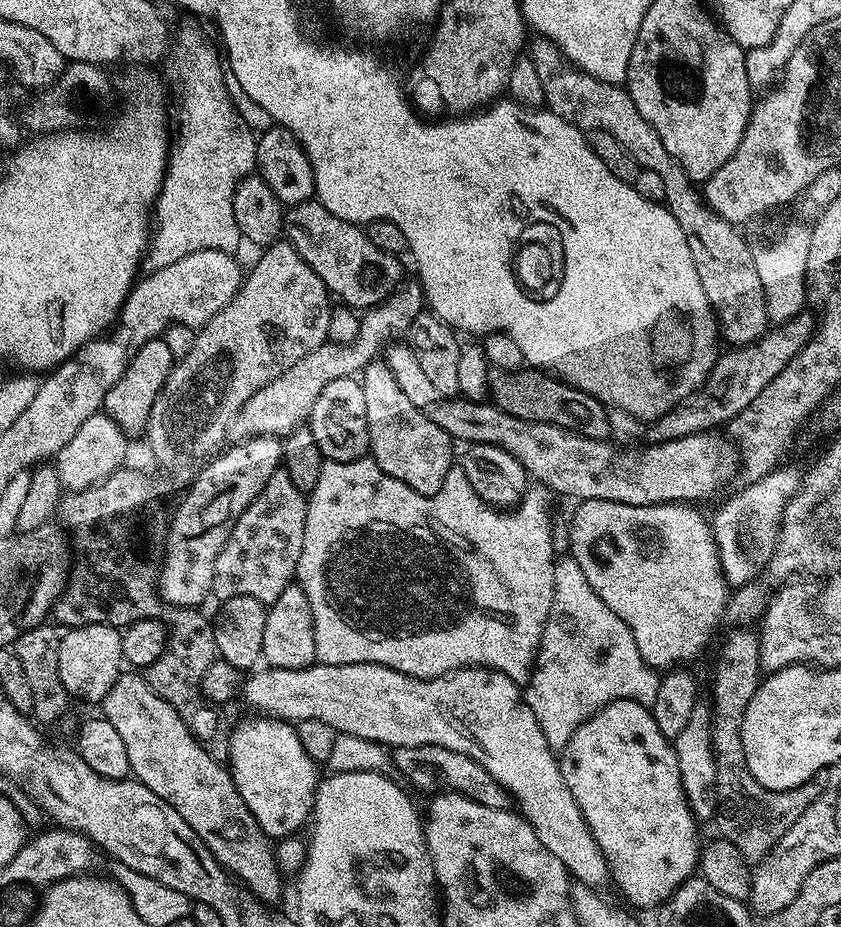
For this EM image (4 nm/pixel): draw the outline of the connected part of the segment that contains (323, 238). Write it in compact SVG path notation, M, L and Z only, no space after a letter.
M315 198L287 209L284 232L287 241L322 278L329 293L333 297L341 296L344 299L341 301L353 310L376 307L388 299L405 279L401 257L378 250L361 225L338 218L338 214L330 214L330 210Z

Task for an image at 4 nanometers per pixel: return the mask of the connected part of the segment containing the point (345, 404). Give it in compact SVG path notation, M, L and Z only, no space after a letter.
M350 376L330 382L322 394L318 394L318 402L314 402L306 424L314 434L314 442L318 442L318 450L327 461L352 461L363 457L369 451L363 383Z

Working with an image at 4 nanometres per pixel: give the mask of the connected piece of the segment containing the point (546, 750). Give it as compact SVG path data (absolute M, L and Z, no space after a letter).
M314 663L308 668L300 671L286 670L285 668L262 668L262 671L255 671L246 682L243 681L242 692L248 705L262 711L259 713L275 716L277 719L289 722L299 722L306 719L321 720L335 728L339 733L346 735L356 735L358 738L372 740L376 744L390 746L393 749L402 746L414 746L415 744L437 744L446 750L454 750L458 754L466 754L470 758L474 758L474 762L478 762L486 770L486 774L490 774L490 778L494 778L503 786L513 801L520 803L519 811L525 820L532 825L533 830L538 834L538 838L542 842L542 846L546 846L546 850L550 850L550 854L554 854L554 858L558 858L564 863L564 868L569 875L578 882L583 882L589 886L601 886L600 884L608 884L610 873L608 863L598 846L594 834L590 830L590 826L586 822L586 818L582 814L582 810L578 806L578 802L574 802L574 794L570 794L570 790L564 781L564 775L560 769L560 761L557 753L552 751L552 747L546 742L546 738L542 734L542 730L538 726L538 718L534 718L534 710L528 705L525 693L522 691L521 685L517 681L511 680L509 676L505 676L495 670L485 670L479 666L465 666L458 668L454 672L447 672L444 676L431 676L428 680L422 680L418 676L408 676L405 672L399 672L393 668L387 668L384 664L322 664Z

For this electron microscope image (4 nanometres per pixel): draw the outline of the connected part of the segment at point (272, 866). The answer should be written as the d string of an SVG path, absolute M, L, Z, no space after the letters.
M128 670L117 677L112 689L104 696L102 708L103 719L108 720L110 726L114 726L114 730L118 730L118 735L122 737L122 742L126 746L126 758L131 775L154 794L158 794L158 798L165 800L174 810L178 810L178 814L186 818L186 826L190 826L190 830L194 830L194 834L202 838L202 842L210 850L210 854L214 854L216 861L237 881L244 880L245 886L249 888L245 889L255 899L272 906L271 904L280 896L280 878L276 874L278 865L269 841L258 826L254 814L246 806L242 794L238 794L238 786L232 781L231 771L207 754L201 741L192 735L175 706L166 702L163 695L156 693L148 685L145 677L135 671Z

